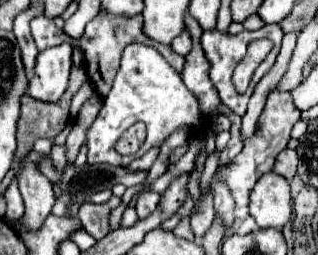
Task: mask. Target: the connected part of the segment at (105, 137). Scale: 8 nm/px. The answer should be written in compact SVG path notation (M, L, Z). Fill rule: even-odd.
M130 44L122 54L122 66L116 74L114 86L104 98L102 110L86 134L87 162L92 166L102 163L125 166L134 158L146 154L150 148L162 146L162 142L172 132L180 128L200 132L204 126L206 120L202 116L198 98L184 86L180 72L176 72L154 48L144 44ZM130 122L144 122L148 126L148 138L136 154L127 157L116 151L115 144L122 132L128 130Z

